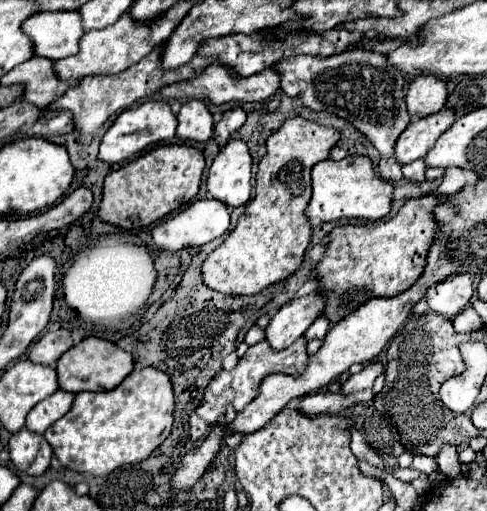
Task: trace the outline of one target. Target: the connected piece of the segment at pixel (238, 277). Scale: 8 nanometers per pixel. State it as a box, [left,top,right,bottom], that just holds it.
[203,116,339,294]

